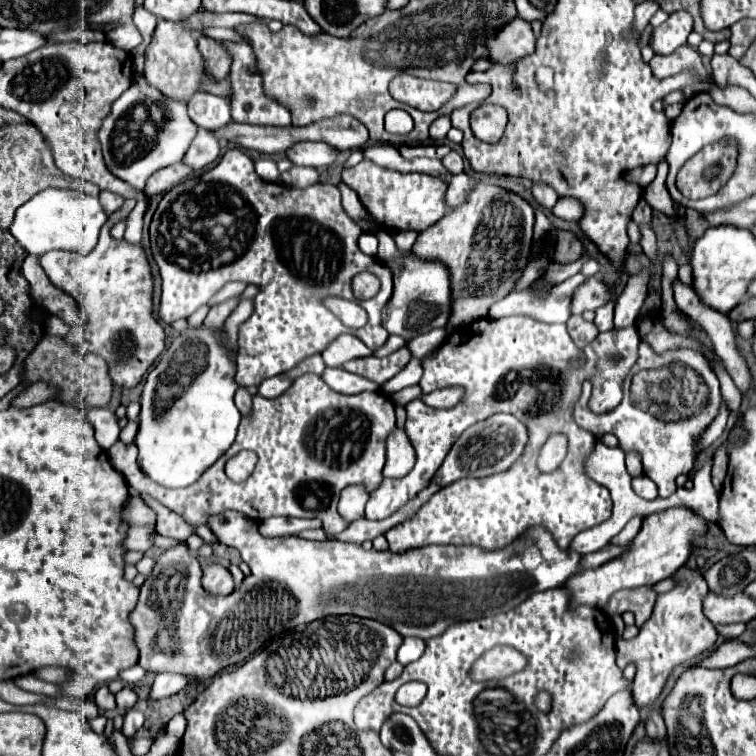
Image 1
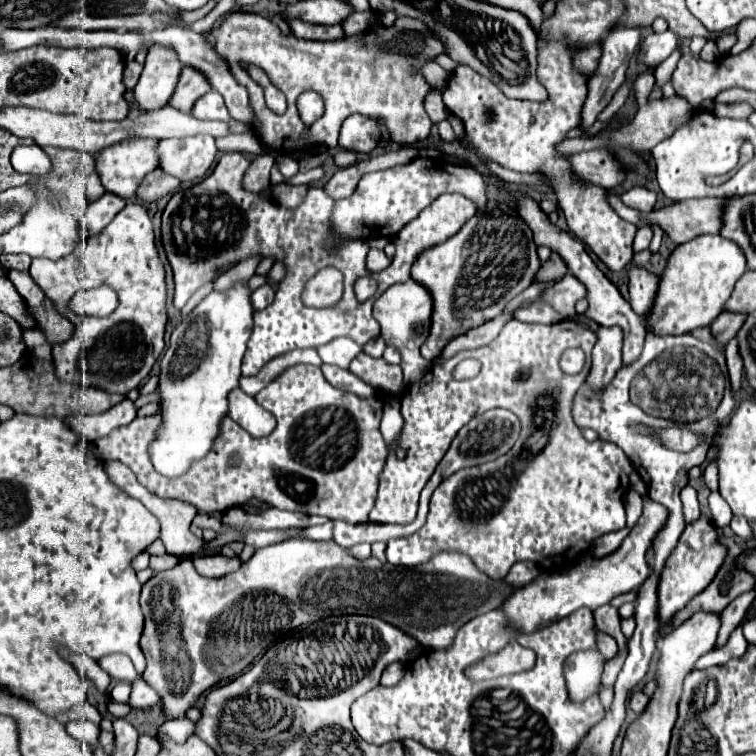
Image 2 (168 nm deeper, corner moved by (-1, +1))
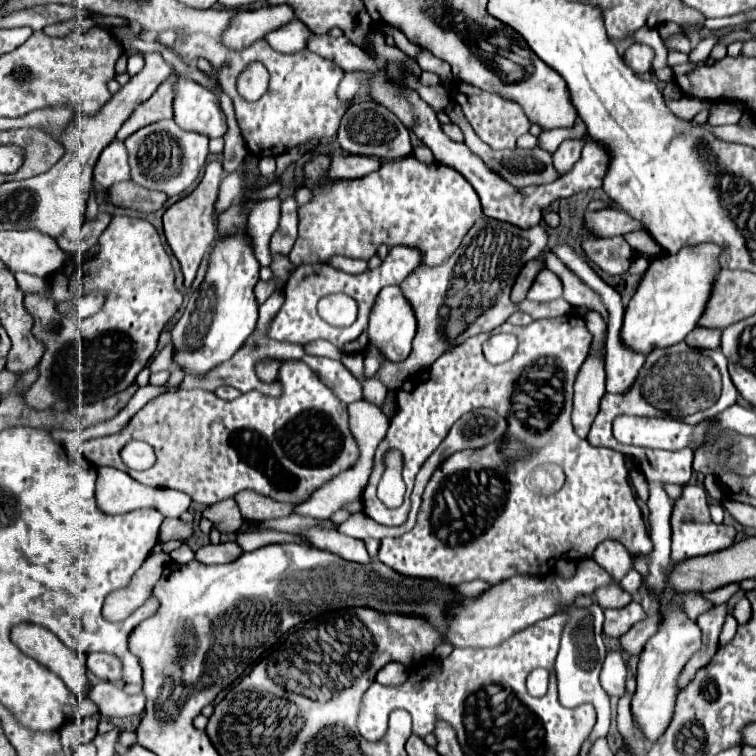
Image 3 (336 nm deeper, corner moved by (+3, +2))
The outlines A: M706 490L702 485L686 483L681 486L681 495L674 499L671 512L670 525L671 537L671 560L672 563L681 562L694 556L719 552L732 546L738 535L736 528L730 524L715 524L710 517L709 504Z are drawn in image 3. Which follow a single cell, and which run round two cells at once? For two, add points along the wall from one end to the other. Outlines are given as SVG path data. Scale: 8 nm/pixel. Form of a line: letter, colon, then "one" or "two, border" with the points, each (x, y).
A: one

